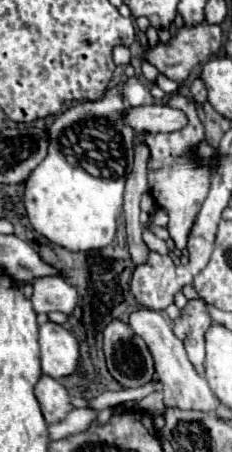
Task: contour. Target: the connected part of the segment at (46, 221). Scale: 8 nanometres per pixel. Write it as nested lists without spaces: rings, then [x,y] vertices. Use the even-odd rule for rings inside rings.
[[[49,144],[49,154],[31,172],[25,182],[23,204],[33,228],[45,238],[69,250],[93,250],[111,244],[117,230],[119,208],[123,206],[123,188],[127,176],[101,180],[65,160],[57,144]]]

